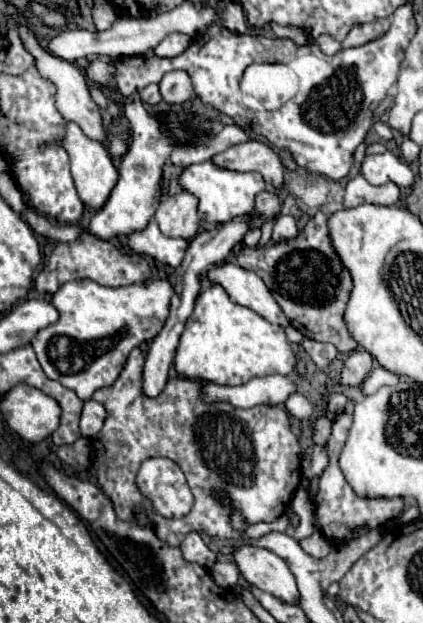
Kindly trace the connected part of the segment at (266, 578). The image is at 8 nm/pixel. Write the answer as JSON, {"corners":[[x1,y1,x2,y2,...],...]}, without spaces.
{"corners":[[244,542,232,550,232,560,240,574,256,588,276,594,284,602,298,602,298,588,290,568,268,548,258,548]]}

